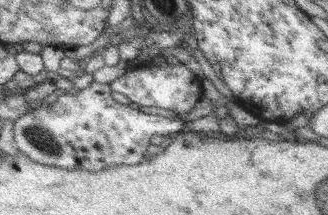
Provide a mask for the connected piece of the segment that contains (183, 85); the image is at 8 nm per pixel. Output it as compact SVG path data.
M144 63L141 66L129 67L122 76L107 84L112 92L125 96L130 103L138 107L156 107L162 110L170 110L174 114L186 114L194 108L194 104L202 98L201 80L190 73L188 68L181 63L170 65L168 63L155 67Z

